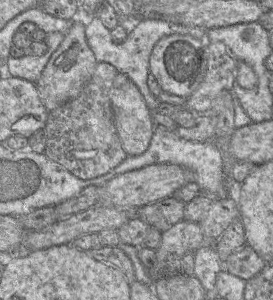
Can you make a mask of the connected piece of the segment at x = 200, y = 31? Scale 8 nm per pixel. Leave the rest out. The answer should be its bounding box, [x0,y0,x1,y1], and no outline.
[86,16,207,112]

